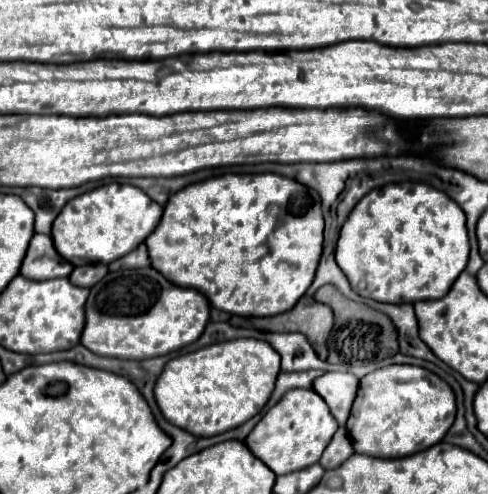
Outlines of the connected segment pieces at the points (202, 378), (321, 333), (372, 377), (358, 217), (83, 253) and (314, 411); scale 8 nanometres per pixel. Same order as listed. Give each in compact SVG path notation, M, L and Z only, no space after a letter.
M233 339L215 343L171 359L155 385L155 399L169 423L185 431L211 437L233 429L257 415L279 375L279 353L261 339Z
M301 297L299 303L287 313L253 321L261 331L299 331L307 335L319 359L327 359L327 337L331 333L335 317L327 305L315 301L313 297Z
M389 365L361 379L347 431L355 453L405 457L439 443L455 421L455 393L435 373L415 365Z
M413 181L387 183L387 187L379 187L379 189L371 191L367 197L363 197L355 205L355 209L347 217L345 225L341 227L341 235L339 235L339 241L337 241L335 259L337 259L337 265L343 269L343 273L347 275L353 291L357 295L361 295L361 297L369 297L369 299L383 301L383 303L415 303L415 301L423 301L423 299L441 299L443 295L447 295L447 291L451 289L451 285L455 283L455 279L459 277L459 273L465 269L467 259L469 259L469 237L467 237L467 225L465 225L463 209L451 197L447 197L443 191L439 191L439 189L431 187L431 185L413 183Z
M111 183L71 199L53 221L51 237L55 249L75 267L81 263L109 265L143 243L157 227L161 213L163 207L145 195L139 187Z
M295 389L287 391L287 395L283 395L283 399L265 413L245 443L253 455L271 467L275 475L285 475L317 463L335 431L337 423L327 411L327 403L323 403L323 399L313 389Z

